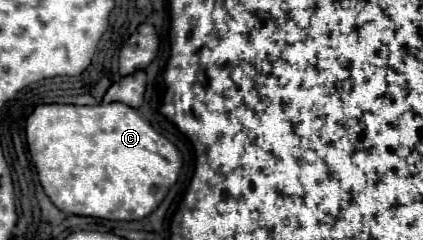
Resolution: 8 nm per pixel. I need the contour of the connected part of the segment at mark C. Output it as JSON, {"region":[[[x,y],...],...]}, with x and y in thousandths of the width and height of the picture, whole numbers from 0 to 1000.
{"region":[[[288,425],[227,442],[99,433],[61,500],[61,592],[104,800],[156,892],[241,917],[336,917],[388,833],[430,700],[421,617]]]}

